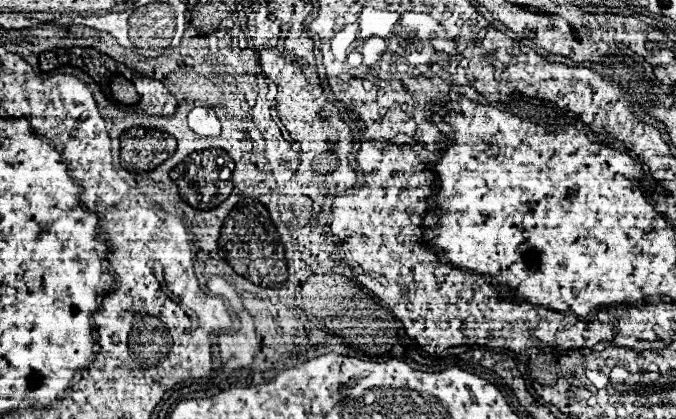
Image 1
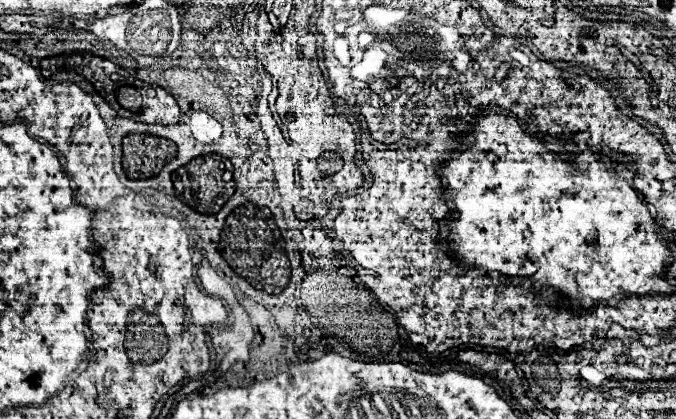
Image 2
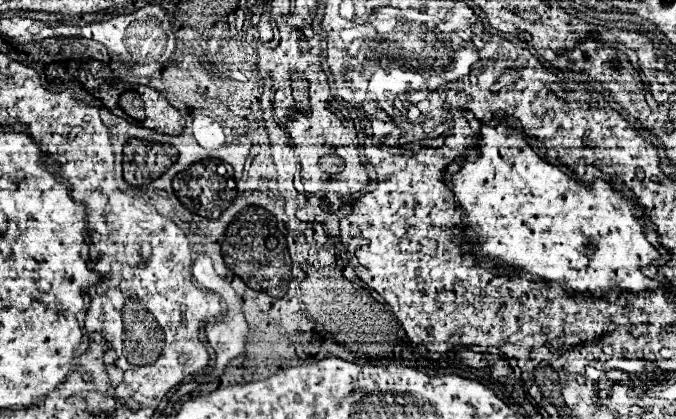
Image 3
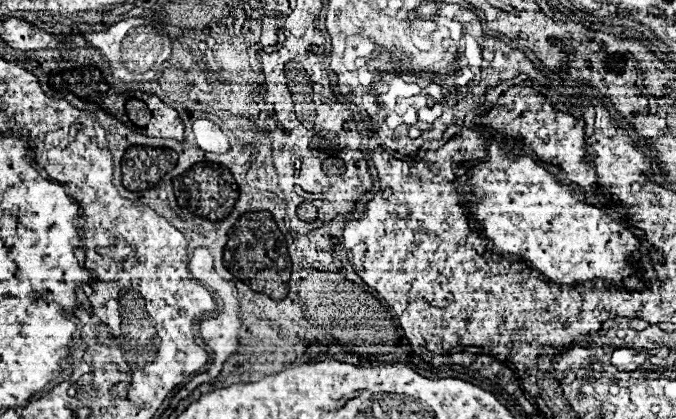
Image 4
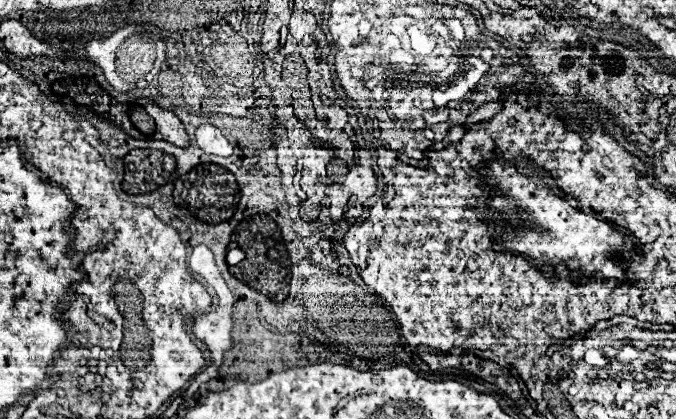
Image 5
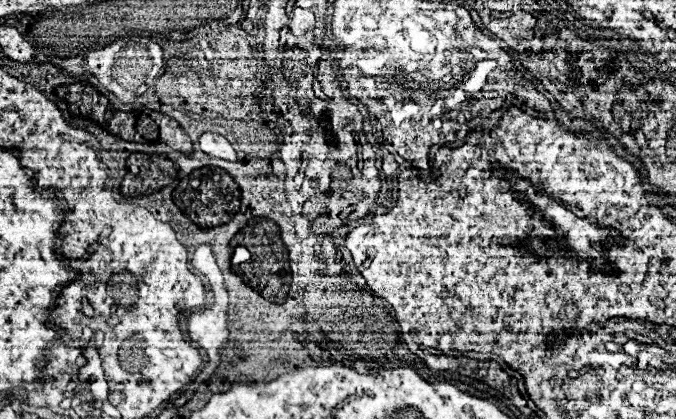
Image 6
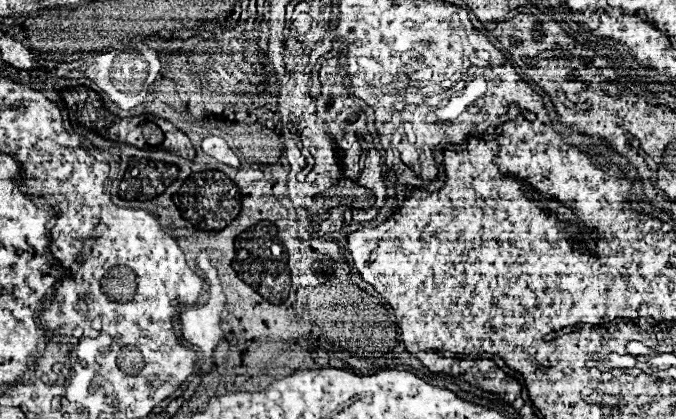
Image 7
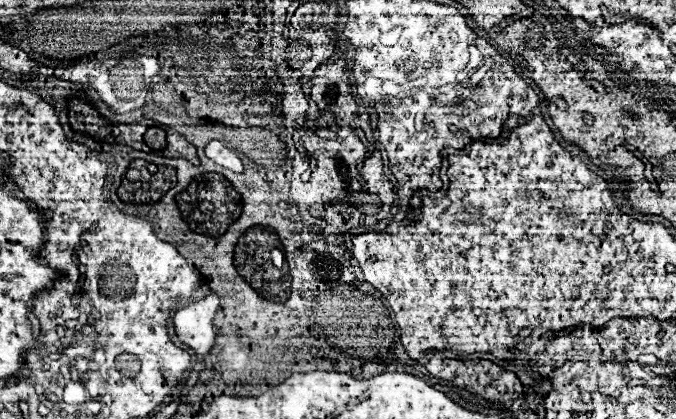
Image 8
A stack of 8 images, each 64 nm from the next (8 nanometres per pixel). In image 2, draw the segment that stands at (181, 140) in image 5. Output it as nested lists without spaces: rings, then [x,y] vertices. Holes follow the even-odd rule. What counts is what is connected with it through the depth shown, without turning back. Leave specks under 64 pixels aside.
[[[138,82],[138,84],[140,84],[142,100],[144,100],[140,122],[146,122],[146,124],[178,124],[180,122],[178,104],[166,90],[146,82]]]

